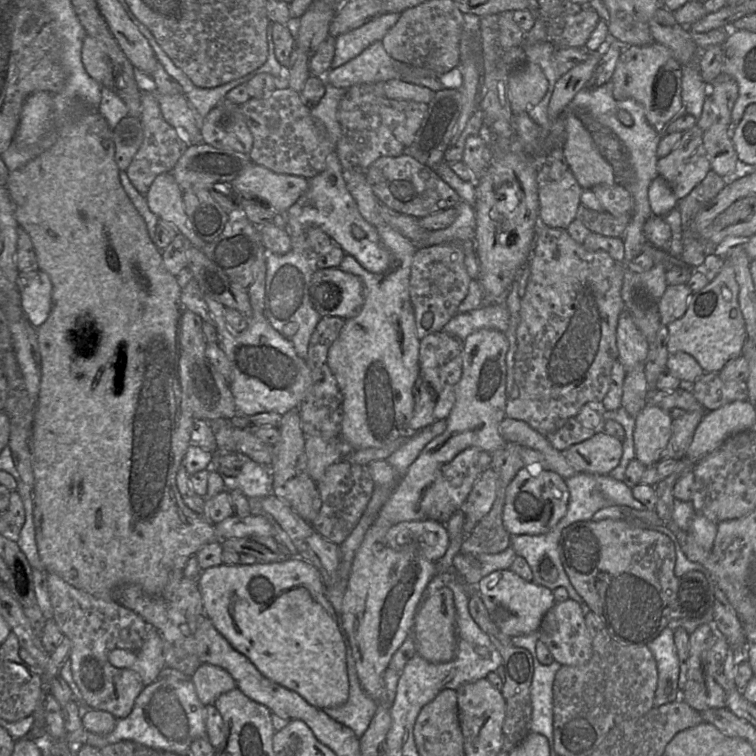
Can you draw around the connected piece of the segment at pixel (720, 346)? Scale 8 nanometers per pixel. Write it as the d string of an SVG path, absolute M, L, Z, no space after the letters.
M725 261L712 281L691 294L684 315L666 326L669 354L685 352L691 355L705 373L718 373L730 360L742 355L747 333L738 295L734 269Z

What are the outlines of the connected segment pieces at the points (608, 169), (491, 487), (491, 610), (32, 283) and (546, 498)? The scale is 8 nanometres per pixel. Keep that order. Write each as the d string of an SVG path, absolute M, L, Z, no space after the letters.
M565 111L560 115L566 135L562 149L578 184L582 189L616 184L614 169L599 151L591 133L575 115L566 115Z
M488 467L477 479L465 503L461 507L465 520L463 531L469 534L491 510L497 495L497 474Z
M510 569L491 572L482 578L477 586L490 619L509 637L539 630L543 616L555 604L553 591L543 585L524 580Z
M40 270L19 272L15 286L20 295L20 305L29 322L38 328L43 324L52 307L52 283Z
M522 468L506 490L503 524L510 535L540 535L550 532L565 516L570 492L565 479L552 470Z

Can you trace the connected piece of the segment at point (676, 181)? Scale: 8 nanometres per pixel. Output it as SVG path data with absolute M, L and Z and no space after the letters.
M694 126L682 134L677 145L657 161L658 175L662 177L678 200L688 195L711 170L711 164L703 143L703 131Z

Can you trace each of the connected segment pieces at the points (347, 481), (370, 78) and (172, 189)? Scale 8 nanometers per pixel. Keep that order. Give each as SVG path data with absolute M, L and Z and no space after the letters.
M345 460L333 463L326 468L323 477L316 482L316 487L322 504L311 525L324 538L340 545L359 523L373 495L375 484L368 465L350 463Z
M377 41L365 49L360 55L335 69L329 69L323 75L324 80L335 87L348 89L349 87L367 82L384 82L391 79L427 87L434 92L443 88L438 76L428 76L428 71L401 63L391 58L386 52L382 41Z
M171 172L160 174L146 194L150 210L159 219L170 222L178 231L189 239L191 245L203 249L206 244L191 230L183 202L183 191Z

